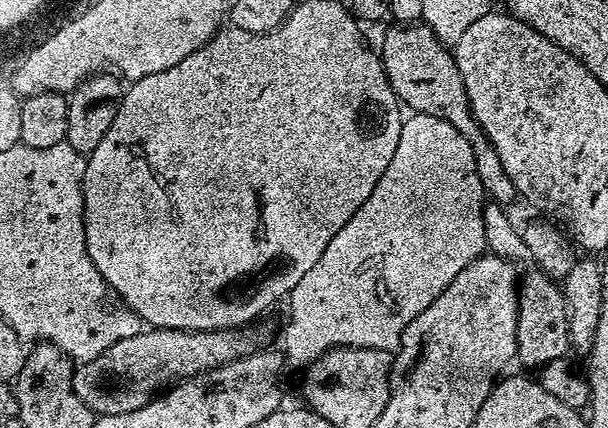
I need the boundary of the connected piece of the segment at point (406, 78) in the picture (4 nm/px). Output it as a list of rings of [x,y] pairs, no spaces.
[[[394,24],[391,27],[382,38],[380,57],[399,103],[415,114],[440,116],[441,119],[448,120],[473,148],[483,193],[491,201],[505,206],[512,205],[518,198],[517,190],[511,177],[504,171],[496,150],[491,148],[490,142],[474,118],[464,80],[460,76],[460,68],[456,68],[451,47],[443,44],[424,24]]]

